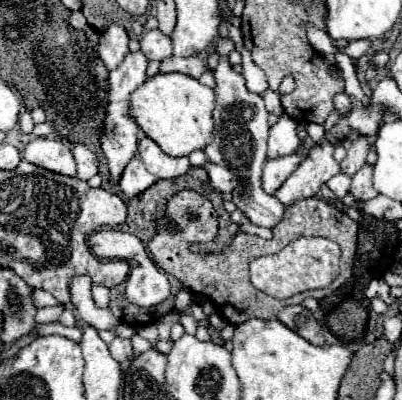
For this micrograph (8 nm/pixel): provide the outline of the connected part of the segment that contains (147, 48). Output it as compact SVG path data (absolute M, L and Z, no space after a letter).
M159 29L147 31L147 33L141 37L141 51L147 55L147 59L163 61L163 59L167 59L167 57L173 55L171 39L169 39L167 35L163 35Z

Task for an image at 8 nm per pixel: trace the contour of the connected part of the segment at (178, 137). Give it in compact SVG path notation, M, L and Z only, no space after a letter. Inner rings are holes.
M157 73L155 77L149 77L143 85L139 85L131 93L131 105L129 105L129 117L137 121L137 125L143 129L143 133L153 139L169 157L183 157L197 149L205 149L205 145L211 141L213 135L213 117L211 111L215 107L215 91L211 87L201 85L195 77L183 75L183 73Z

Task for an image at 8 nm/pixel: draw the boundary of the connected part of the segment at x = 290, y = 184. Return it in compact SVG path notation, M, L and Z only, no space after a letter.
M331 143L309 149L307 159L275 191L275 197L283 205L291 205L293 201L317 195L319 187L341 171L339 163L333 159L333 149Z

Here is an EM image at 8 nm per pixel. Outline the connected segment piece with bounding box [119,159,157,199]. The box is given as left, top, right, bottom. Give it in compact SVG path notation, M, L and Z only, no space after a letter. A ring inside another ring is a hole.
M133 159L133 161L125 167L125 171L123 171L121 181L119 181L119 187L121 187L121 191L131 199L131 197L141 195L141 193L143 193L145 189L149 189L155 181L157 181L157 179L145 169L143 161L141 161L141 159Z

